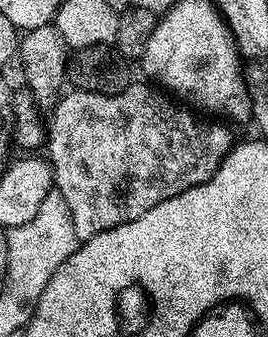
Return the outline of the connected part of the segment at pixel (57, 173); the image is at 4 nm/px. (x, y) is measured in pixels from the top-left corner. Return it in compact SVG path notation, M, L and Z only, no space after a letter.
M136 81L133 82L132 86L117 95L103 95L102 93L90 93L89 91L72 89L69 90L69 95L68 92L61 94L56 101L55 107L51 108L50 115L52 115L52 120L48 123L48 129L46 128L46 150L48 149L46 158L52 164L52 178L55 190L60 191L62 197L66 197L66 205L70 208L70 217L74 217L74 233L77 240L83 241L94 237L98 233L102 233L106 229L114 229L118 225L126 225L126 221L134 221L138 217L142 217L142 213L154 209L154 205L174 197L194 185L202 185L204 180L213 175L215 171L220 170L220 162L234 146L234 138L232 139L231 133L224 128L227 126L223 122L212 121L212 124L199 123L191 115L193 112L187 106L181 105L179 102L176 102L177 104L171 103L168 100L171 98L167 94L161 93L155 86L147 86L143 87L140 81Z

